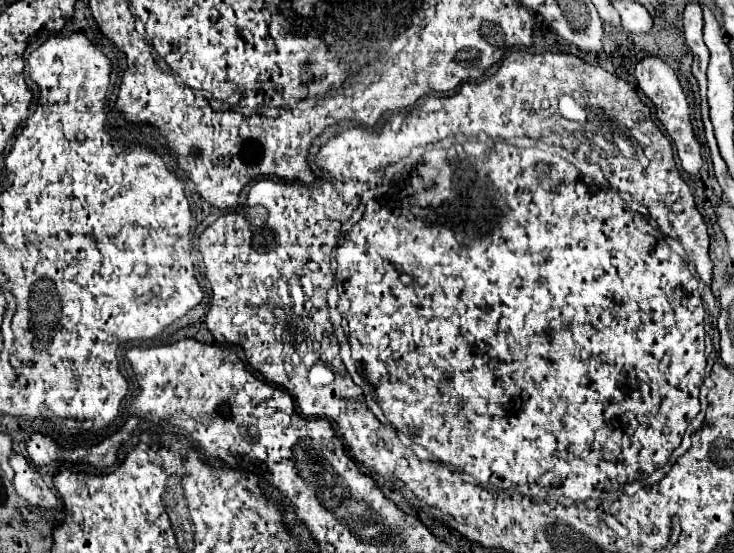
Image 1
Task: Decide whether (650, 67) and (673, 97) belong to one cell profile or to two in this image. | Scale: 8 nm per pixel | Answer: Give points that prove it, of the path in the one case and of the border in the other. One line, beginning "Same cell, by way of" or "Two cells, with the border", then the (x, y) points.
Same cell, by way of (666, 81)

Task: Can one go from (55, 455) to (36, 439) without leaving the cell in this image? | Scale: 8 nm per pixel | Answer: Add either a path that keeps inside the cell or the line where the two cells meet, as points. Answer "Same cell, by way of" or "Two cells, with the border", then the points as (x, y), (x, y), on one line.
Same cell, by way of (50, 449)

